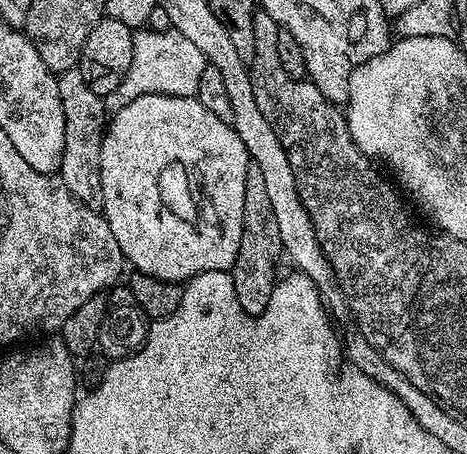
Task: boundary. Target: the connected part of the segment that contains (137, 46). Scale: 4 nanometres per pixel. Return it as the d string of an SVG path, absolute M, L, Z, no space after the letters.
M140 29L132 36L134 41L134 61L130 61L130 73L106 97L109 108L119 109L143 95L173 95L174 97L194 97L198 93L198 80L205 67L202 49L197 49L182 33L165 29L165 31L148 31Z

